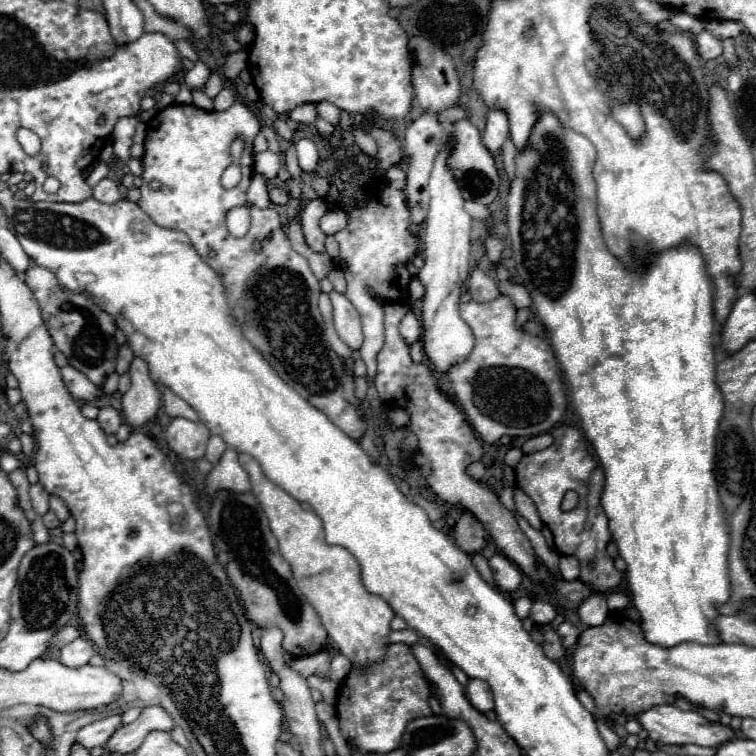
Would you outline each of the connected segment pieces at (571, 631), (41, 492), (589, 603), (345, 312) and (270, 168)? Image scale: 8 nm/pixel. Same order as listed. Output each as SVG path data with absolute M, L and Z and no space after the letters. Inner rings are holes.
M565 621L565 623L561 623L561 625L559 625L557 635L561 637L563 647L565 647L565 649L569 649L571 645L575 645L575 643L577 643L577 639L579 639L579 629L577 629L575 625L571 625L569 621Z
M37 483L37 485L31 485L29 489L29 495L31 495L31 503L33 503L33 509L37 511L37 515L45 515L49 511L49 493Z
M601 593L591 595L579 607L579 617L589 627L603 625L605 619L607 619L607 615L609 615L609 609L607 609L607 603L605 603L605 595L601 595Z
M331 293L331 303L333 303L333 321L335 321L335 331L339 337L351 347L359 349L363 343L361 335L361 323L359 323L359 313L351 305L351 301L345 295Z
M267 149L267 151L255 155L255 171L261 173L263 177L267 177L269 181L277 177L279 167L281 167L281 157L277 153Z

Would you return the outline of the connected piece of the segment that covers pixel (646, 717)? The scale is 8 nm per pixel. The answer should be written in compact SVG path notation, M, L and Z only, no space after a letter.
M675 705L653 707L653 709L649 709L649 711L639 715L639 723L649 733L649 737L659 745L693 743L693 745L703 745L703 747L719 747L721 743L725 743L725 741L729 741L733 737L733 729L731 727L723 727L721 723L715 725L715 723L707 721L703 715L699 715L697 711L681 711Z

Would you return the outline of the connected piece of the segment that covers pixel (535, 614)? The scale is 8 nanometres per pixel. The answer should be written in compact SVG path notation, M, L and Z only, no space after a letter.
M535 601L533 603L533 607L531 607L531 619L537 623L537 625L547 625L547 623L551 623L553 619L555 619L555 609L549 605L549 603L545 603L545 601Z

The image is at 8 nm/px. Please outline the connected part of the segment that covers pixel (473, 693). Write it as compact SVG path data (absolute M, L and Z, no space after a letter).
M469 679L467 697L469 697L471 705L481 713L487 713L493 709L493 693L483 679Z

